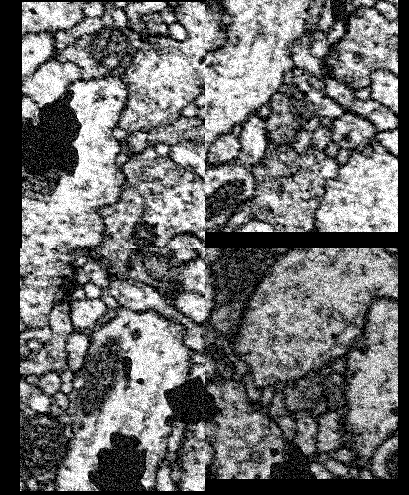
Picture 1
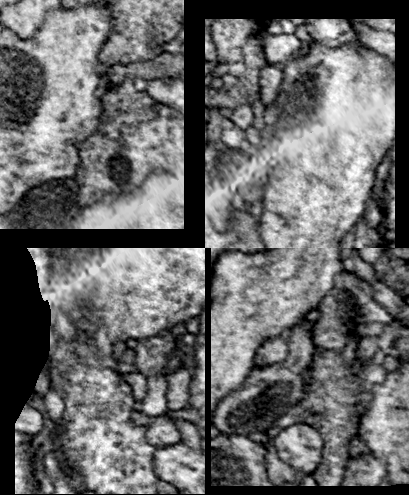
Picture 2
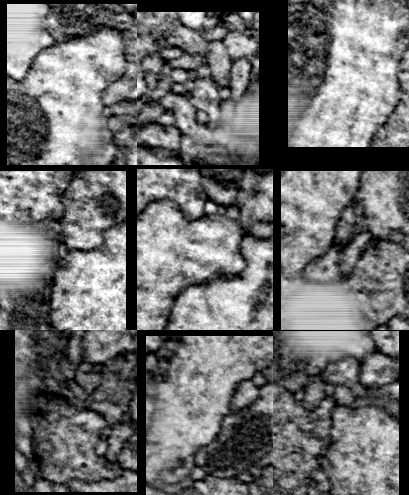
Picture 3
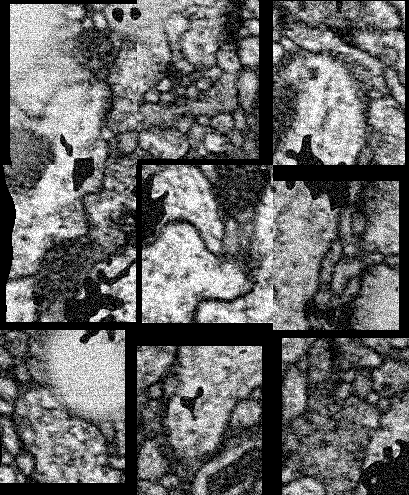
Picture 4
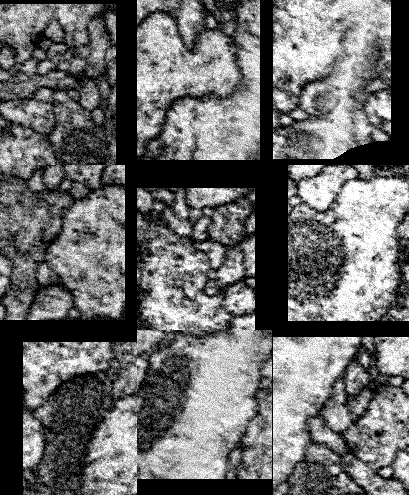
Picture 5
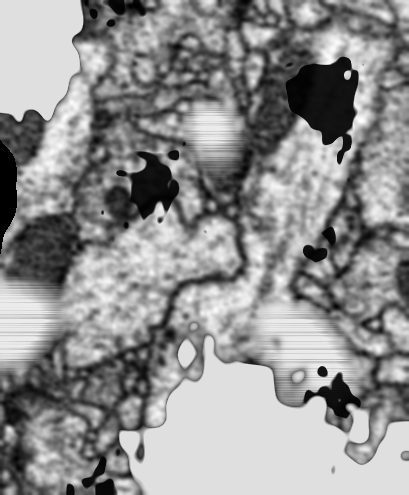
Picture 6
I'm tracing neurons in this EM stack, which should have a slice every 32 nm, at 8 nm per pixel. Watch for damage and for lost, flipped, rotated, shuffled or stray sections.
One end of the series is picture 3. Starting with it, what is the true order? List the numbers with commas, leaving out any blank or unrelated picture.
3, 6, 5, 2, 1, 4

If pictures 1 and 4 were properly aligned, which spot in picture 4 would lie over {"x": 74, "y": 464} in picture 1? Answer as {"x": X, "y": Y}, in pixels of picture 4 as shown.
{"x": 271, "y": 200}

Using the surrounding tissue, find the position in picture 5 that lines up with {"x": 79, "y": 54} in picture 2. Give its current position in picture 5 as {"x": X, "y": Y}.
{"x": 377, "y": 227}

